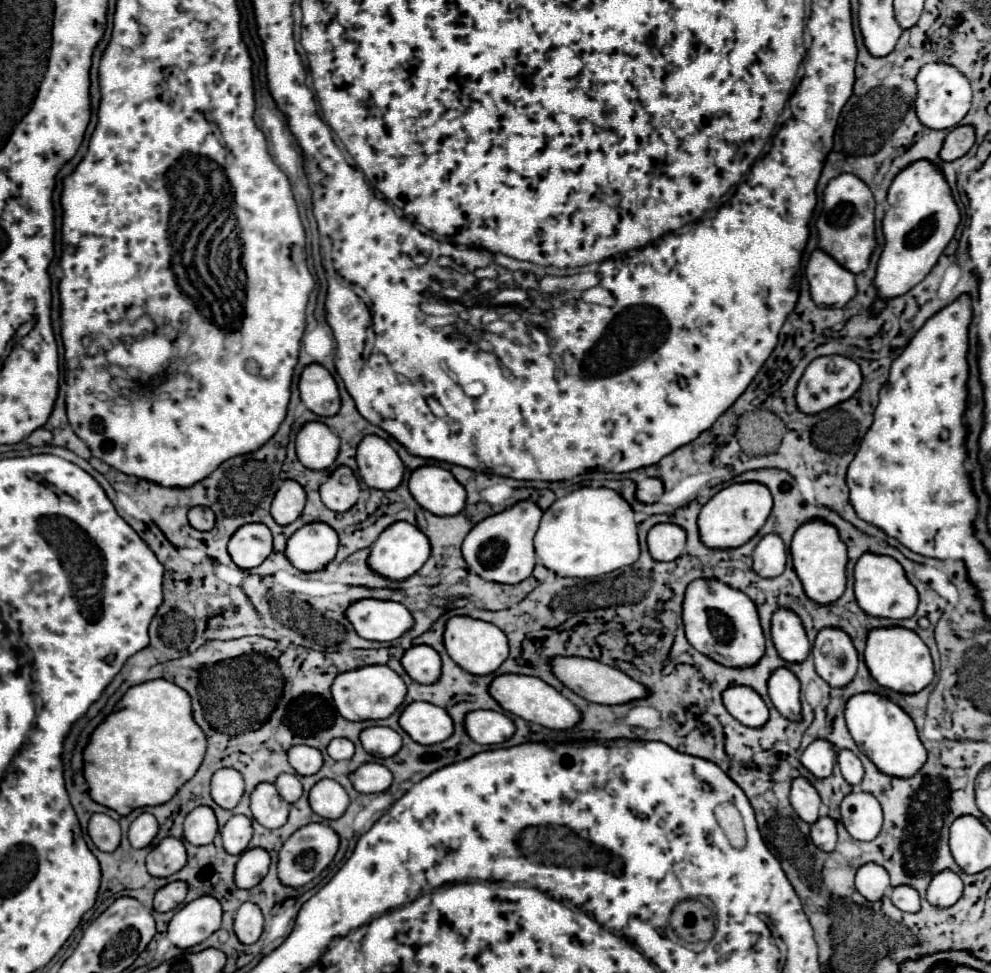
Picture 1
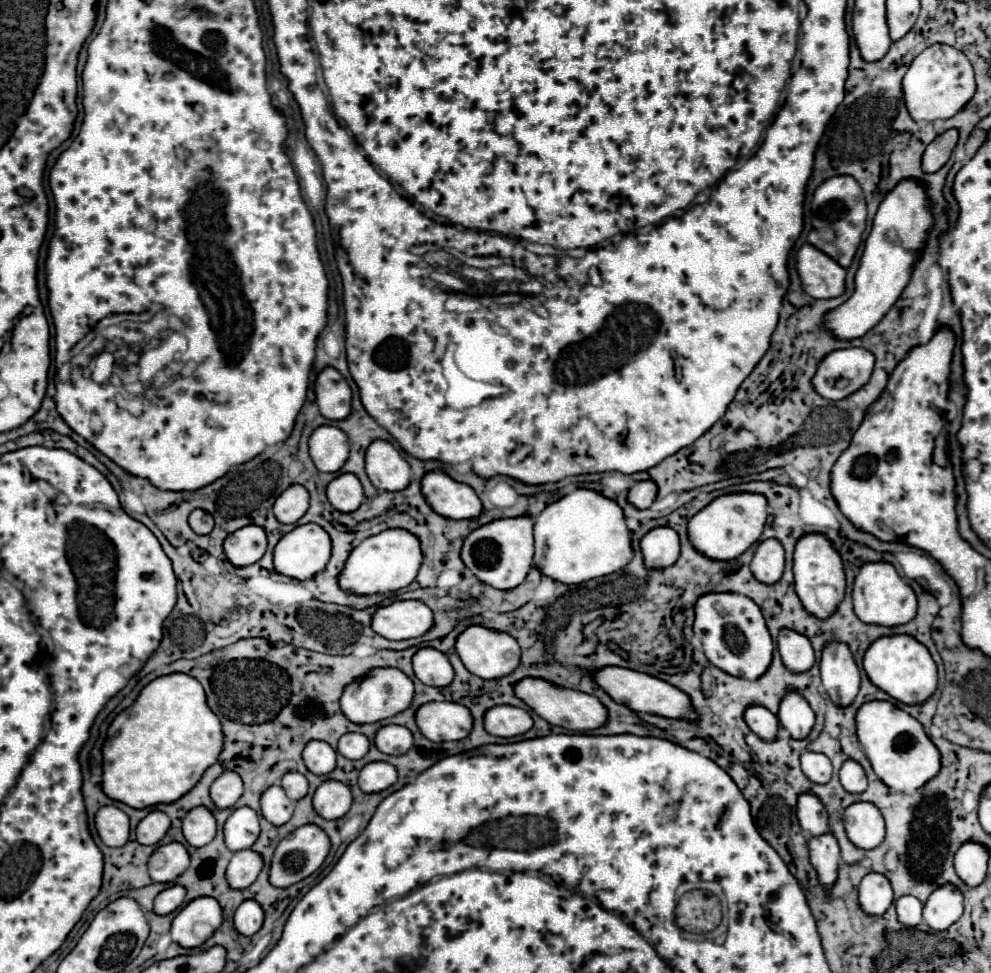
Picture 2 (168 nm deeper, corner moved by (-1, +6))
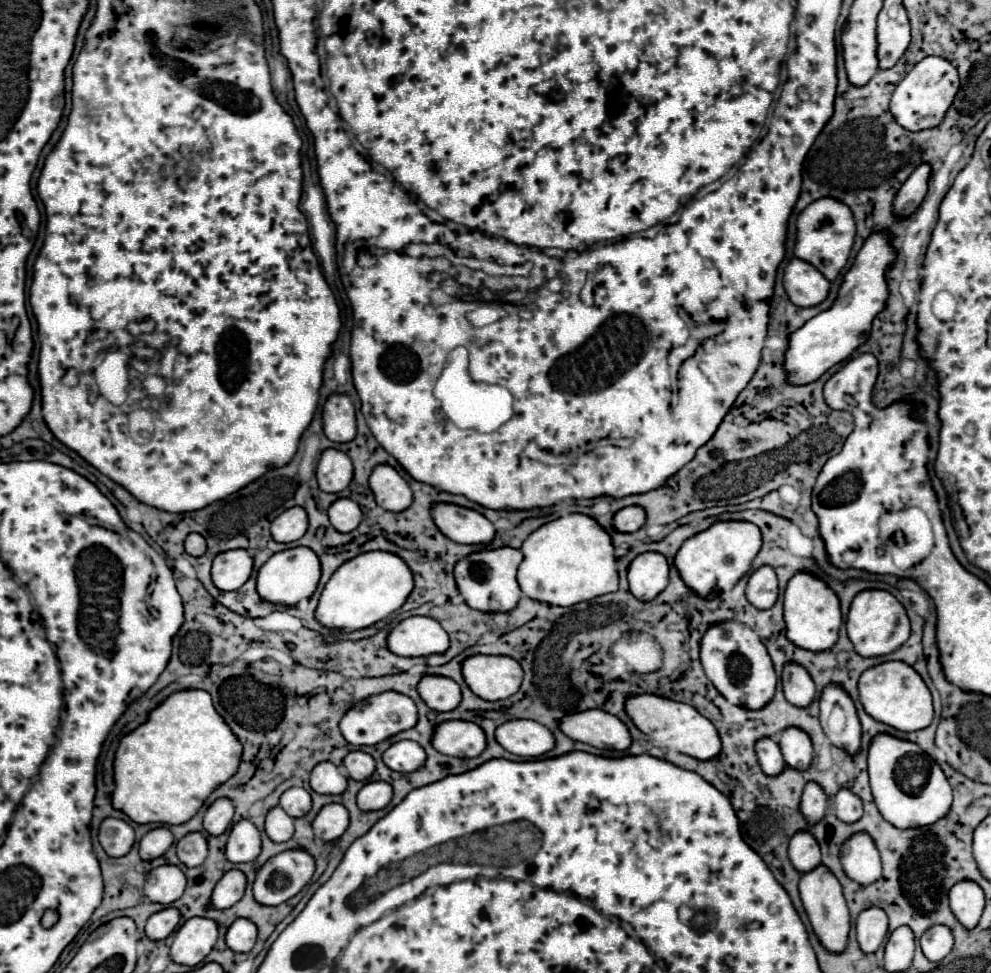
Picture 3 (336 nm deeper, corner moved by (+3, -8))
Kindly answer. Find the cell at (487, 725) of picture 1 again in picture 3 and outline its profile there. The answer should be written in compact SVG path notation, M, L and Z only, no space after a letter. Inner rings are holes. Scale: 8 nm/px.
M510 720L496 728L496 742L516 756L542 756L554 748L554 738L548 728L534 720Z

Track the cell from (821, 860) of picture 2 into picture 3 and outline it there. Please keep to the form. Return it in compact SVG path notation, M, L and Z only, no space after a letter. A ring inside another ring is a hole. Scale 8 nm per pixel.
M824 864L816 866L812 872L804 872L800 878L800 896L802 904L806 908L806 914L812 922L812 928L820 942L830 950L830 952L842 952L846 948L848 940L848 930L850 930L850 916L848 916L848 906L842 894L842 886L836 880L836 876L826 868Z

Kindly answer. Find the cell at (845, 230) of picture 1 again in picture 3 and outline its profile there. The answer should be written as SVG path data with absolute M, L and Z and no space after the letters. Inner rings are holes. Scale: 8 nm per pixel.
M820 198L814 200L810 206L804 208L804 212L798 216L798 242L796 242L796 256L810 262L814 268L818 268L828 280L836 280L840 270L846 266L854 236L856 236L856 224L850 206L836 198Z

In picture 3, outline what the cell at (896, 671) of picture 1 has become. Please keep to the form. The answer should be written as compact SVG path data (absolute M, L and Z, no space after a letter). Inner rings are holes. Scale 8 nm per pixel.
M888 660L888 662L876 664L860 676L858 686L860 686L860 702L864 710L872 718L888 726L894 726L896 730L912 732L912 730L926 728L932 722L932 716L934 716L932 694L924 684L924 680L920 678L920 674L906 662Z

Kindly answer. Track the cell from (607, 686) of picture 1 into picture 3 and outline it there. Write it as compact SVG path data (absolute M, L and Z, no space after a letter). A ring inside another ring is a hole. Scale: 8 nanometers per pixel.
M634 694L634 696L626 698L624 710L640 732L650 736L664 748L684 752L698 760L710 760L712 756L720 754L720 738L718 738L714 724L708 718L700 716L700 712L696 712L696 708L692 708L688 704L682 704L682 702L676 702L670 698L662 698L656 694Z

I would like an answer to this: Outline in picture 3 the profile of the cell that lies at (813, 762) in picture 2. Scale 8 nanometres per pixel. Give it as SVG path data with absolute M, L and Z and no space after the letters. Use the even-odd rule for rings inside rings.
M808 782L804 786L802 792L802 802L800 802L800 810L806 816L806 820L810 824L816 824L816 820L822 820L824 814L828 812L828 796L822 790L820 784L816 782Z

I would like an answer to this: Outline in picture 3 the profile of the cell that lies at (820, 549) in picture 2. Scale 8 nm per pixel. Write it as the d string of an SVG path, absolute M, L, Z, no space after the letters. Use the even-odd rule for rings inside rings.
M800 570L794 574L786 586L784 594L784 620L786 620L786 636L800 648L808 648L814 652L822 652L832 648L832 644L838 640L838 630L842 624L840 614L840 602L836 592L816 578L814 574Z

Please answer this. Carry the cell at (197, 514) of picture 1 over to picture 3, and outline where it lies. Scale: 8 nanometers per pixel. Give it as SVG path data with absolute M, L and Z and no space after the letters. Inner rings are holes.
M196 532L188 534L184 544L186 544L186 552L192 556L202 556L206 552L206 540L204 540L204 536L200 536Z

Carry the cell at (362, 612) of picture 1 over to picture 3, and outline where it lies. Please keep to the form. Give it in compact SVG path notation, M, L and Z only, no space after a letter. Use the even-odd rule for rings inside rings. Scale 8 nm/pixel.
M410 616L390 630L386 644L396 656L430 656L444 652L450 646L450 638L436 620Z

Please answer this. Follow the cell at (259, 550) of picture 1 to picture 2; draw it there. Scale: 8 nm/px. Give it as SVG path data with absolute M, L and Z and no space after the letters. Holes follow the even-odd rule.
M244 526L224 540L224 554L236 568L258 562L266 552L266 532L260 526Z

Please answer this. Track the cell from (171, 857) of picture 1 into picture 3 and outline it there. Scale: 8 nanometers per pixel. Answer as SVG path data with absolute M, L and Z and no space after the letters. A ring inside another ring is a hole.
M164 864L148 872L146 884L144 884L144 894L152 902L160 904L170 904L182 896L186 888L186 876L178 866Z

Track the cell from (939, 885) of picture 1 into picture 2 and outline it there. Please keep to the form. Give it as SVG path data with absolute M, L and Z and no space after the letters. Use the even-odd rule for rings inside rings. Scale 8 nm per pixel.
M944 884L932 892L924 904L924 922L932 930L948 930L962 916L962 896L952 884Z

